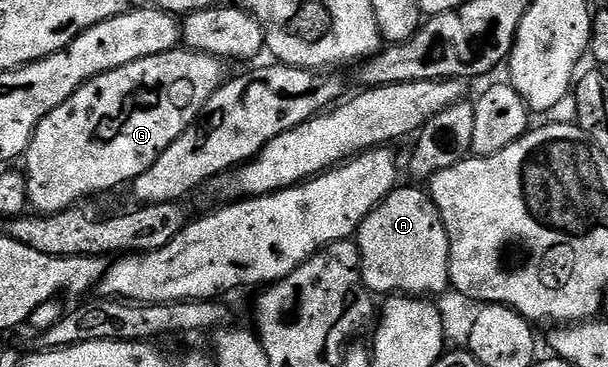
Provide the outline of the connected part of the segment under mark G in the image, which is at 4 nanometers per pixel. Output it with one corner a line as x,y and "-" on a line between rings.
180,46
165,54
153,54
153,58
141,58
137,62
129,62
129,66
109,70
105,74
93,78
87,84
83,84
68,100
61,102
61,106
57,106
49,114
45,114
45,118
41,118
41,122
35,128
35,133
31,135
31,141
25,153
28,205
39,214
64,212
66,208
76,207
80,203
78,200
83,200
86,196
93,195
94,192
107,192
110,188
121,187
122,184
130,185
141,174
145,174
145,170
149,170
149,166
153,166
153,162
157,162
157,158
161,158
161,154
165,150
169,150
169,146
173,142
177,142
177,138
181,138
185,129
197,119
199,111
205,106
207,99
228,79
229,71
227,72
226,67
228,68
228,65
218,56
210,56
204,52
192,52
186,47

